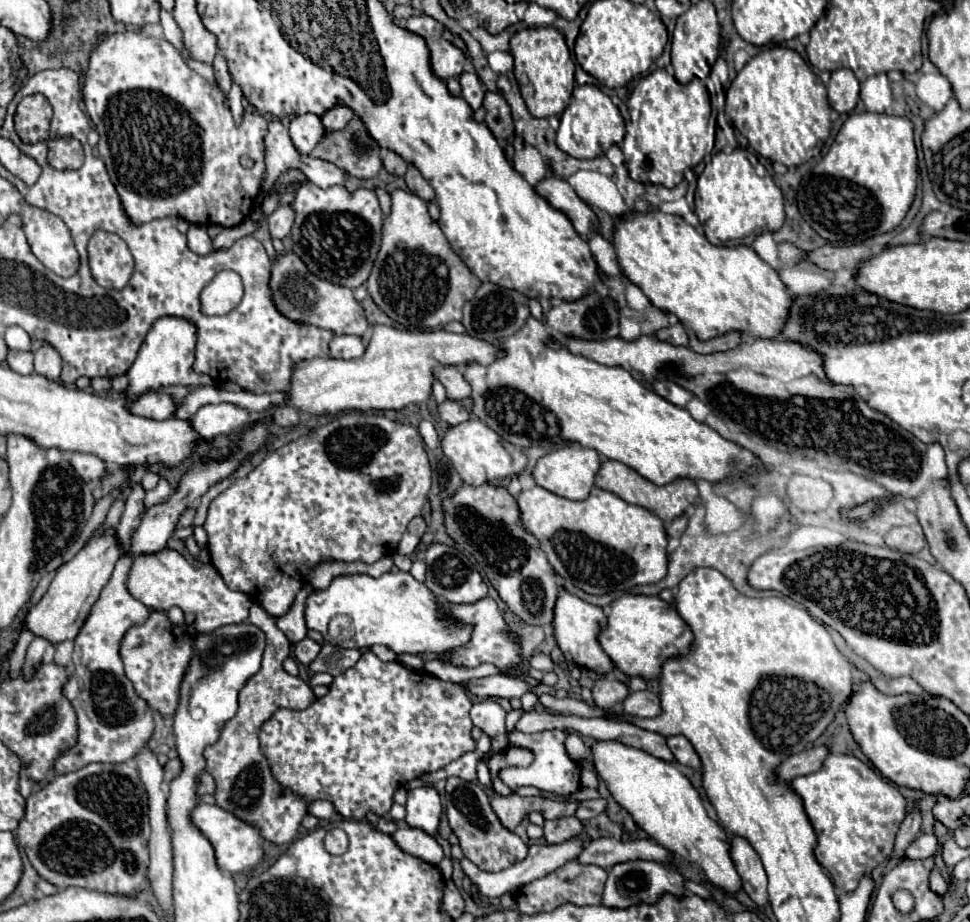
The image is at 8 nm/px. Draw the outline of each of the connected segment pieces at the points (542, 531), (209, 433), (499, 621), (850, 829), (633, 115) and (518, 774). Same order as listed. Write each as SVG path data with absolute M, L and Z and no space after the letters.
M541 486L523 490L517 496L517 502L521 508L521 522L539 540L541 550L547 554L547 560L553 566L553 570L587 594L609 594L617 590L623 592L631 590L637 584L659 582L667 576L669 556L667 556L667 532L663 520L643 506L629 504L617 494L601 488L593 488L587 500L575 502L561 498Z
M207 404L191 418L191 426L201 440L213 440L215 436L229 436L239 432L249 422L249 412L235 404Z
M483 598L475 604L463 604L463 606L453 606L453 604L447 604L443 602L443 612L451 618L457 618L465 624L473 624L475 630L473 630L473 636L469 640L469 644L461 646L459 650L455 652L449 652L449 654L443 654L443 658L455 666L463 666L463 668L475 668L479 666L481 662L489 662L489 664L495 664L499 666L501 670L507 670L509 666L515 666L515 664L521 664L521 646L517 642L513 642L507 634L507 624L495 604L493 598Z
M829 754L817 772L789 782L803 802L817 834L815 858L841 892L851 892L863 874L893 852L895 832L905 818L905 798L865 762L847 754Z
M659 68L640 79L627 107L630 121L626 125L621 150L629 176L635 182L675 188L683 180L685 168L697 166L707 154L705 132L711 114L707 88L701 82L679 84L673 74Z
M545 730L545 732L537 732L537 734L523 734L523 732L507 732L507 744L513 748L527 748L535 754L535 760L529 768L503 768L499 772L499 778L509 786L509 788L517 788L517 786L533 786L537 790L543 792L553 792L553 794L571 794L575 790L579 790L579 764L573 762L563 746L565 740L565 732L561 730Z

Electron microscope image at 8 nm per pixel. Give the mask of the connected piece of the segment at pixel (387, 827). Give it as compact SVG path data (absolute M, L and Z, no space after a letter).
M367 814L367 820L369 822L373 822L373 826L377 828L377 830L381 830L381 832L385 832L385 834L393 834L395 830L397 830L397 826L395 826L395 822L393 820L389 820L389 818L383 818L383 816L375 816L375 814Z

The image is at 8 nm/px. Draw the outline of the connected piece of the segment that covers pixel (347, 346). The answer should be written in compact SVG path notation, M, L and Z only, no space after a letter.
M335 336L329 346L329 356L341 360L359 358L363 352L365 352L365 344L359 336Z

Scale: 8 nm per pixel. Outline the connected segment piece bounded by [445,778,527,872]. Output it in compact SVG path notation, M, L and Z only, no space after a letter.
M447 778L445 814L453 834L459 838L459 846L465 858L469 858L477 868L485 872L499 872L527 856L527 846L515 832L503 828L503 824L499 822L499 818L493 814L489 806L489 798L485 790L481 790L479 784L465 782L461 778Z

